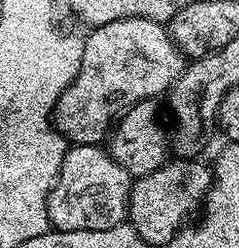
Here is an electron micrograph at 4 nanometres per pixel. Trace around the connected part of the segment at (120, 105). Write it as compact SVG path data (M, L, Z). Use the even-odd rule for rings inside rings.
M121 18L112 24L93 27L89 33L82 43L80 72L56 100L52 115L54 129L66 138L67 143L75 146L99 145L125 110L146 98L157 99L158 94L165 95L188 65L187 59L178 51L178 45L170 39L169 29L160 22L147 18Z

